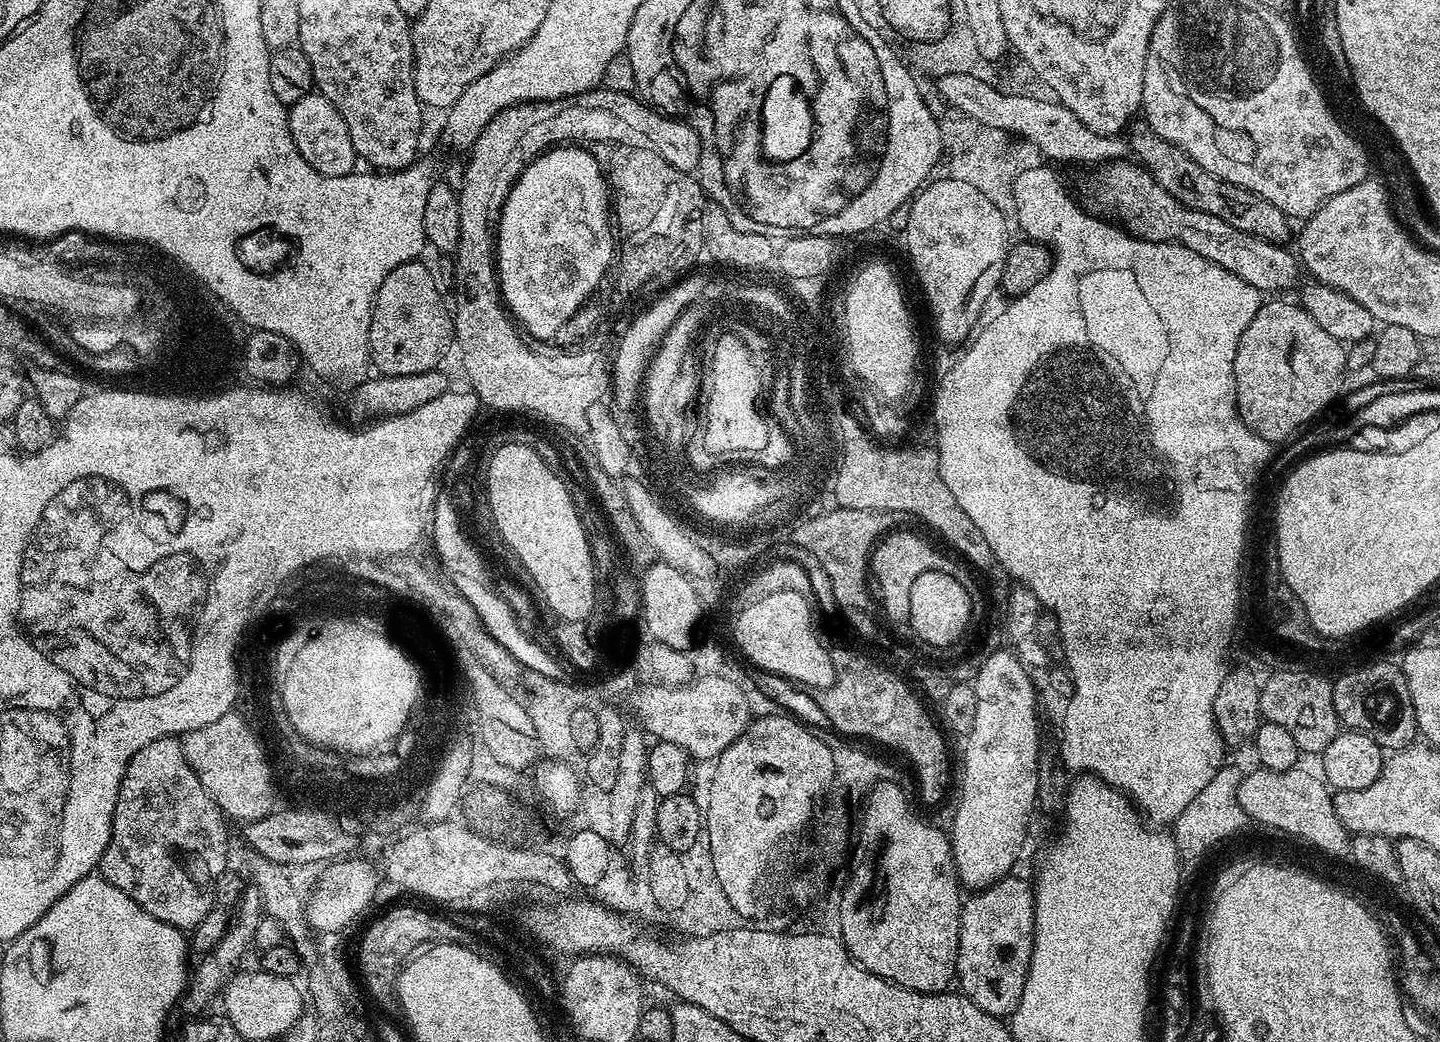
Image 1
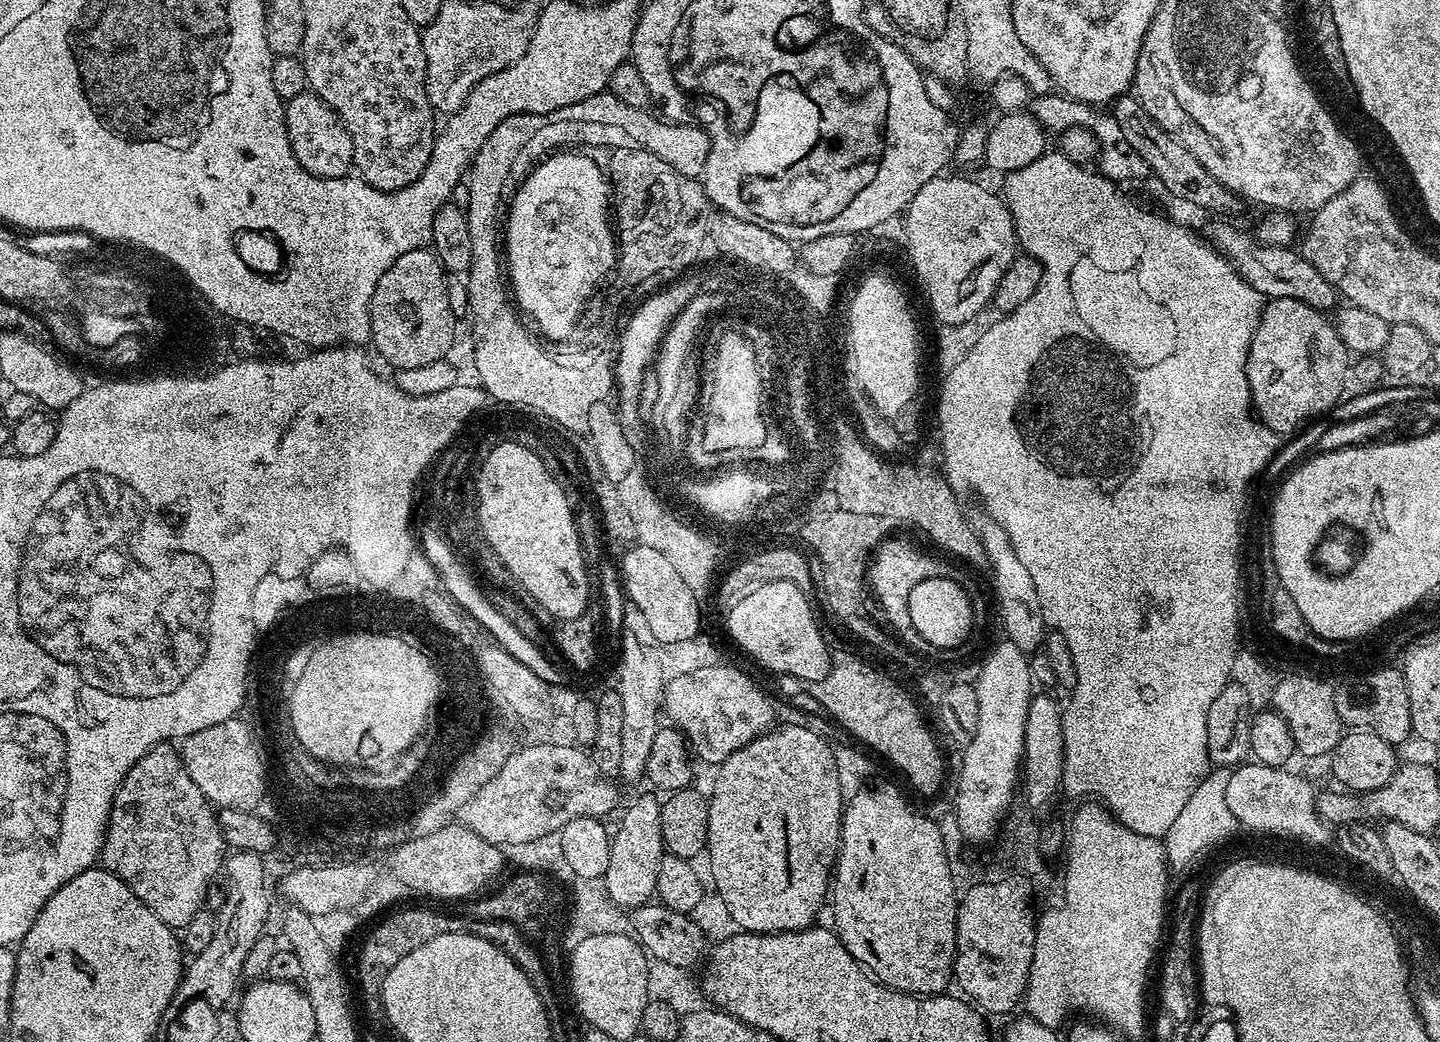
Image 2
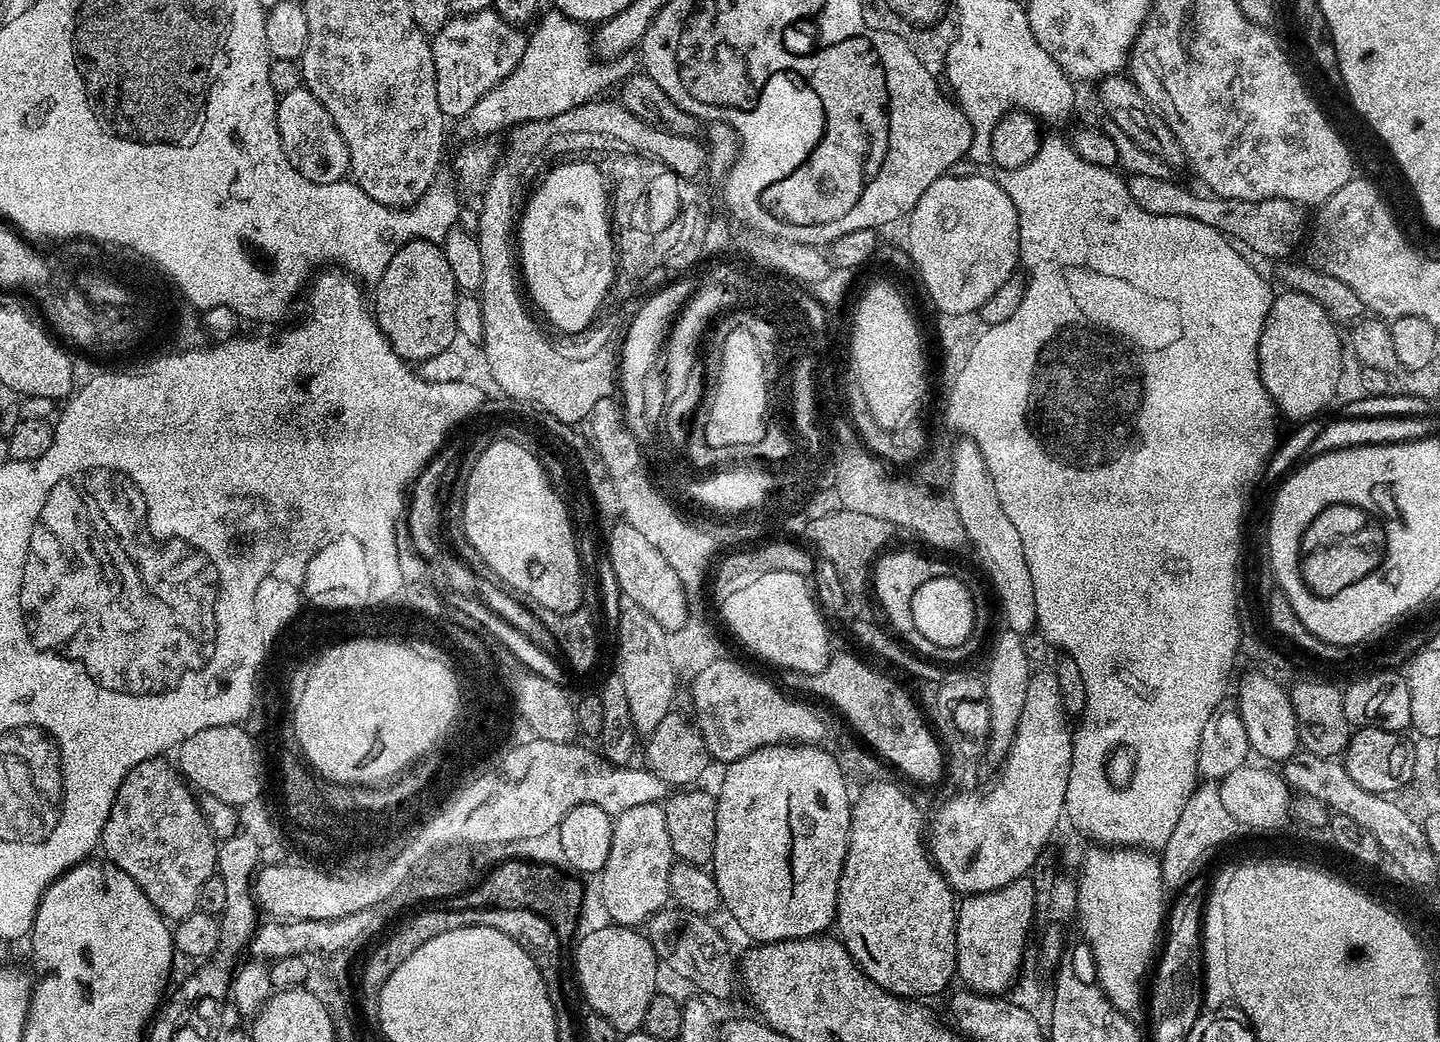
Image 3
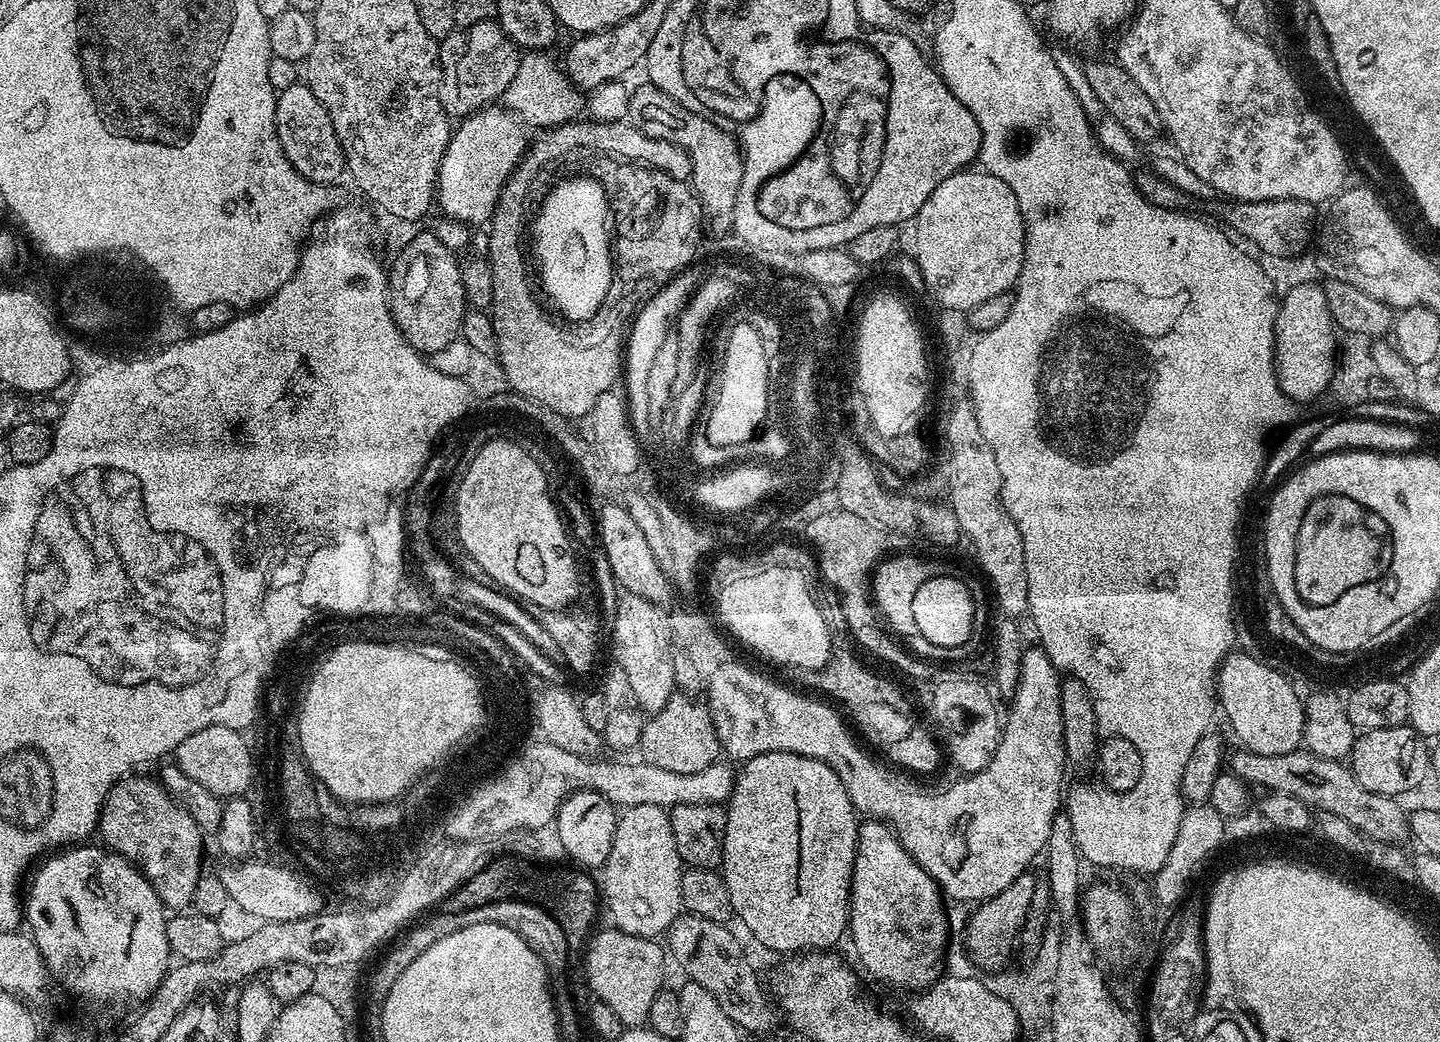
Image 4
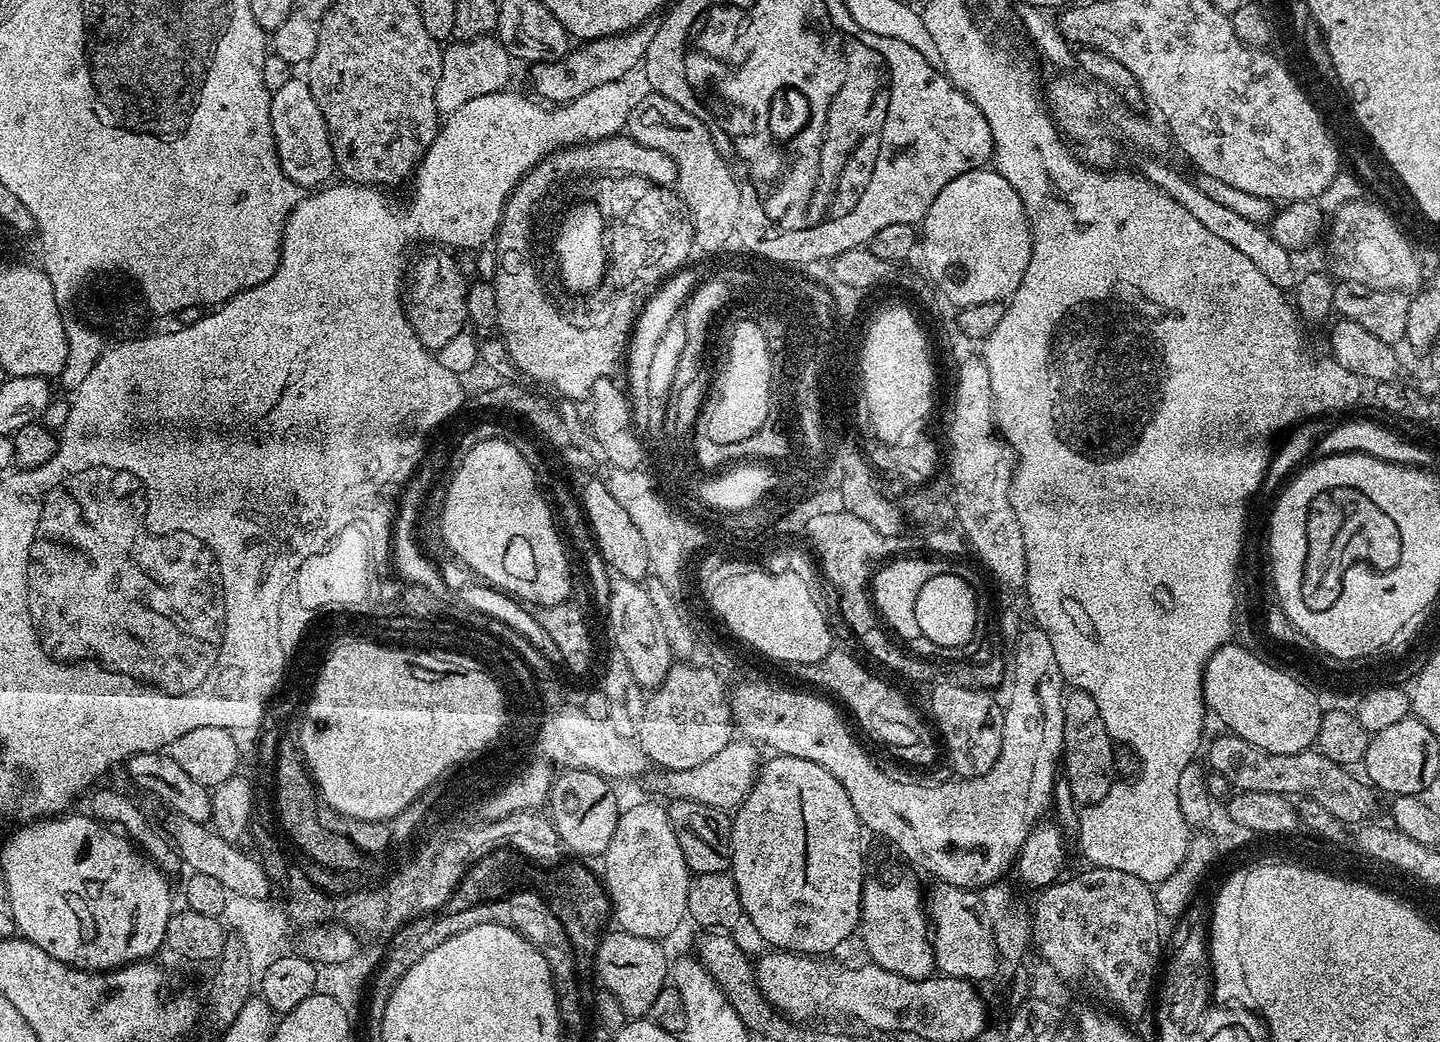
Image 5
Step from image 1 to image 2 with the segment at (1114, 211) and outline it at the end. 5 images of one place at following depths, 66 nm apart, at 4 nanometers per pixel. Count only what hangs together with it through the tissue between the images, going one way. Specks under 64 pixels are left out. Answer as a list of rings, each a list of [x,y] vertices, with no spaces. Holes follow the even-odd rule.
[[[1220,218],[1211,222],[1213,224],[1206,225],[1204,232],[1202,231],[1203,239],[1207,240],[1220,255],[1225,256],[1232,263],[1236,273],[1246,282],[1250,282],[1250,286],[1254,286],[1254,290],[1258,290],[1260,296],[1268,300],[1294,298],[1325,314],[1331,313],[1337,307],[1336,288],[1330,286],[1330,282],[1326,282],[1326,278],[1322,278],[1322,274],[1314,270],[1314,266],[1310,266],[1310,262],[1303,254],[1297,249],[1295,252],[1295,247],[1261,244],[1251,231],[1243,232],[1242,229],[1235,228],[1232,225],[1235,223],[1225,222]]]

